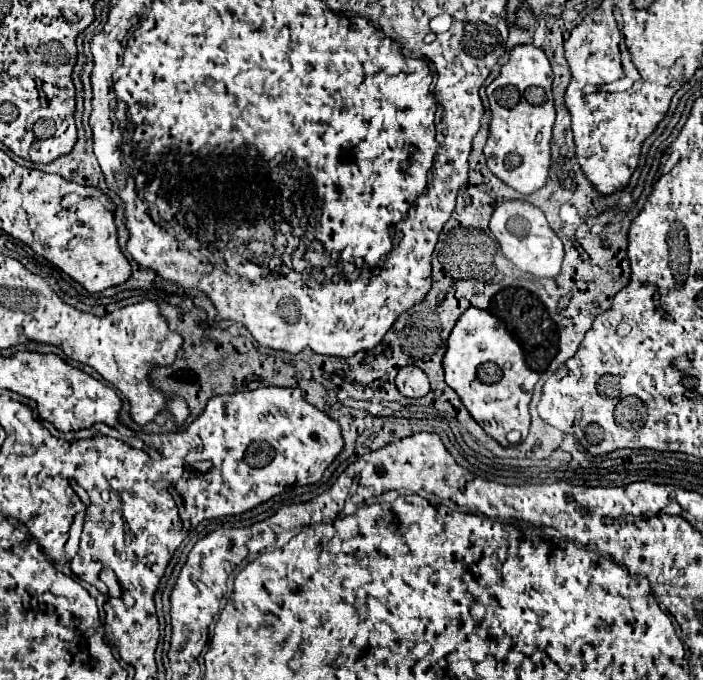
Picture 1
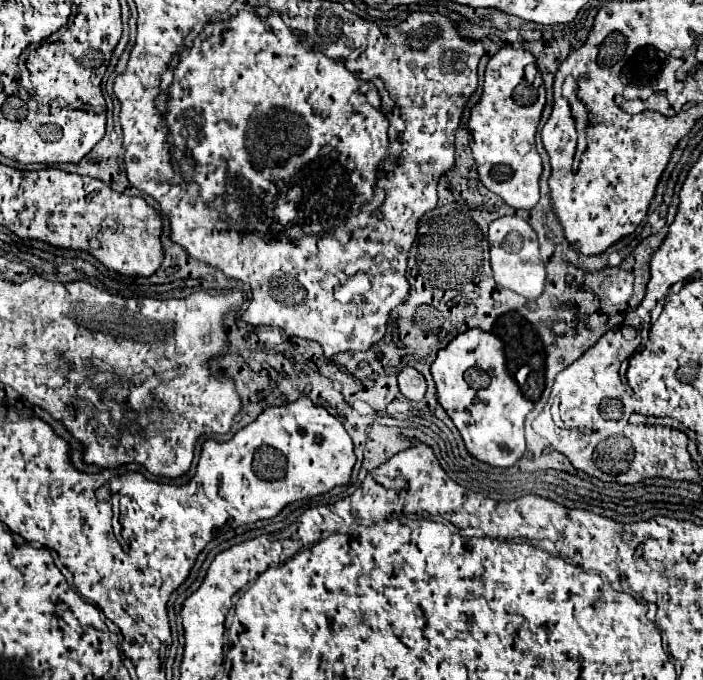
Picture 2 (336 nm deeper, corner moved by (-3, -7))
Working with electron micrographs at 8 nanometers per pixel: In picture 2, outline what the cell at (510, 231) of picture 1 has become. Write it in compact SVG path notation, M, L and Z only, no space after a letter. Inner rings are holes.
M517 215L499 217L489 225L489 245L493 279L505 289L511 289L527 299L537 299L543 293L547 271L539 257L539 243L531 225Z

